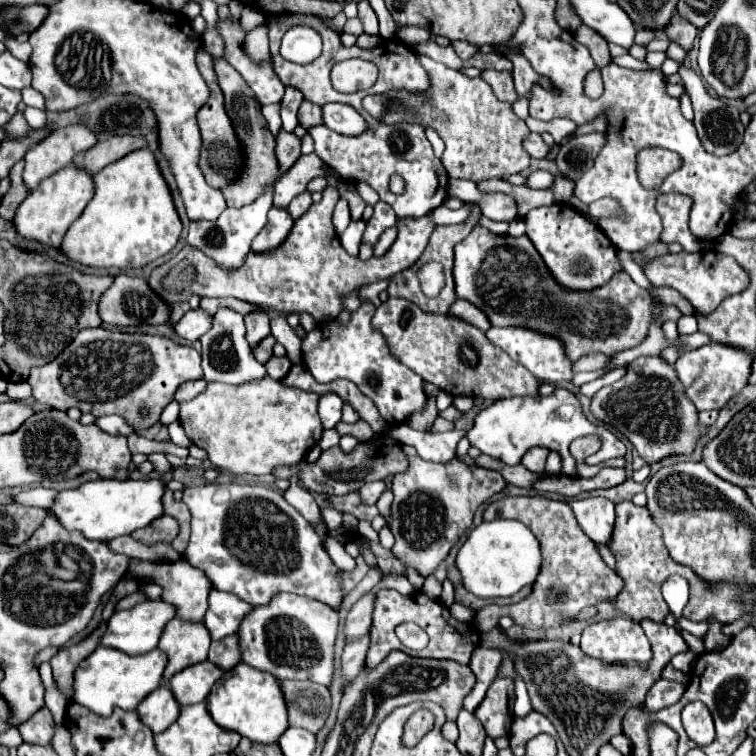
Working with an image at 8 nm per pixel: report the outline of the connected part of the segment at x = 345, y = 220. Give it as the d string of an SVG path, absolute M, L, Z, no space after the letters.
M341 198L335 206L335 212L333 212L333 226L335 226L337 234L343 234L343 230L349 226L349 222L351 222L349 206L347 206L347 200Z

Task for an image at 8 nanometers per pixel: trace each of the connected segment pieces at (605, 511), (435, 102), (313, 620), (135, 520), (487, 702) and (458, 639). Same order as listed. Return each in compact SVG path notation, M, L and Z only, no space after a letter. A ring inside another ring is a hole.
M585 498L585 500L571 500L567 502L577 516L579 526L593 542L609 544L615 520L615 504L607 498Z
M415 54L429 74L429 90L389 90L385 94L365 96L363 108L375 120L381 120L385 124L407 122L421 124L423 128L435 128L445 142L441 162L451 178L481 182L487 178L503 178L505 174L519 174L529 168L529 156L525 154L521 144L529 128L521 118L515 116L511 104L497 100L481 78L467 78L461 72L435 62L425 54Z
M279 592L273 596L273 600L265 606L253 606L253 610L249 614L245 614L237 636L239 636L239 650L241 650L241 660L261 672L269 672L275 678L283 680L313 680L319 684L329 684L331 676L333 676L333 646L335 646L335 638L339 632L339 614L313 598L307 596L299 596L299 594L287 594L287 592Z
M143 478L143 480L95 480L81 484L75 490L61 490L55 496L55 502L47 508L65 530L81 532L89 540L111 540L117 536L131 534L137 528L151 524L155 518L163 514L161 496L163 496L163 480L159 478Z
M496 677L489 686L483 702L475 708L475 716L491 738L505 736L513 722L515 702L514 682L510 678Z
M379 590L375 596L375 604L373 604L373 622L369 628L369 636L371 636L371 646L365 658L365 668L373 670L375 664L379 664L391 650L403 650L409 656L419 656L419 658L435 658L435 660L453 660L459 664L467 664L471 658L471 650L475 650L475 646L479 644L479 636L477 630L471 624L465 622L457 622L449 616L449 610L441 604L441 602L431 602L427 596L415 592L411 596L403 596L395 590ZM401 622L415 622L417 626L421 626L427 636L429 636L429 644L427 648L423 648L421 652L409 650L405 648L399 638L395 636L395 626Z

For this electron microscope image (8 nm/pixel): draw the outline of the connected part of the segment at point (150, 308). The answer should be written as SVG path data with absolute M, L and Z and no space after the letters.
M125 274L117 276L99 300L99 316L103 324L111 326L143 326L143 324L159 326L169 320L169 314L171 308L167 308L167 304L155 292L151 292L151 288L143 278L133 278Z

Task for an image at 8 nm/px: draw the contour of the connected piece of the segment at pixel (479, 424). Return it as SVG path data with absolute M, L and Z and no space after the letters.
M557 388L553 394L549 396L541 396L541 398L509 398L509 400L497 400L493 404L489 404L487 408L483 408L473 422L473 428L467 430L465 438L471 442L471 446L479 448L483 454L501 460L505 464L519 464L521 456L533 448L533 446L545 446L549 450L559 452L561 456L561 474L565 476L577 476L577 464L573 460L573 456L569 454L569 444L575 438L581 436L589 436L595 434L601 438L601 448L585 458L587 464L599 464L603 460L609 458L619 458L625 456L625 444L619 442L609 430L605 430L603 426L593 426L581 412L581 404L577 400L577 396L567 390L567 388Z

